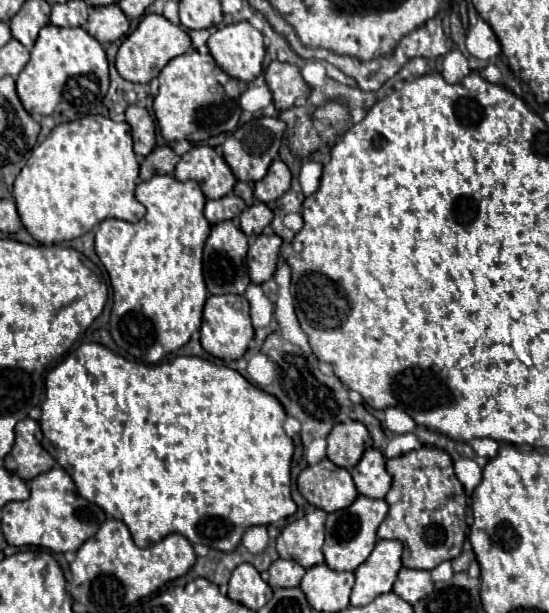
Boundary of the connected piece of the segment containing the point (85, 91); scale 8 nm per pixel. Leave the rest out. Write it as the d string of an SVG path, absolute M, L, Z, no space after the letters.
M43 26L31 50L31 60L17 76L17 94L29 114L89 114L109 90L109 64L101 44L83 28Z

